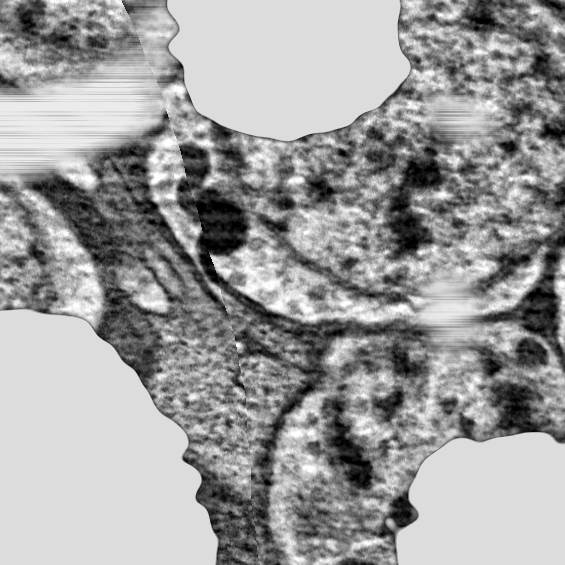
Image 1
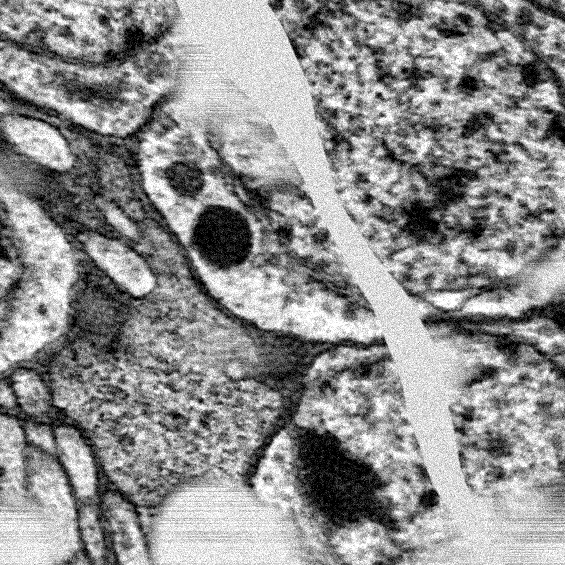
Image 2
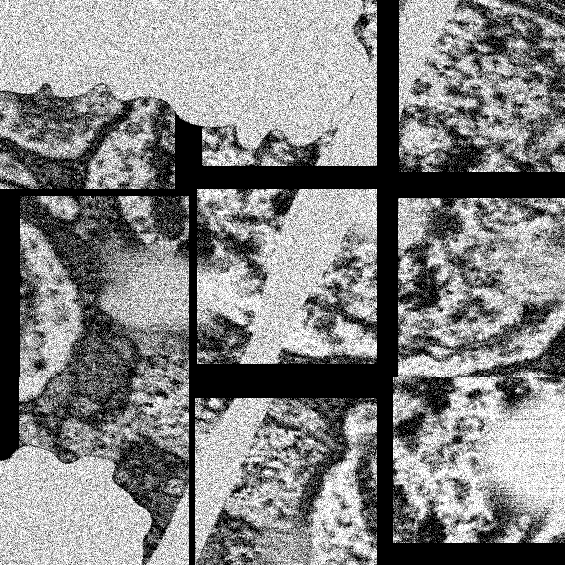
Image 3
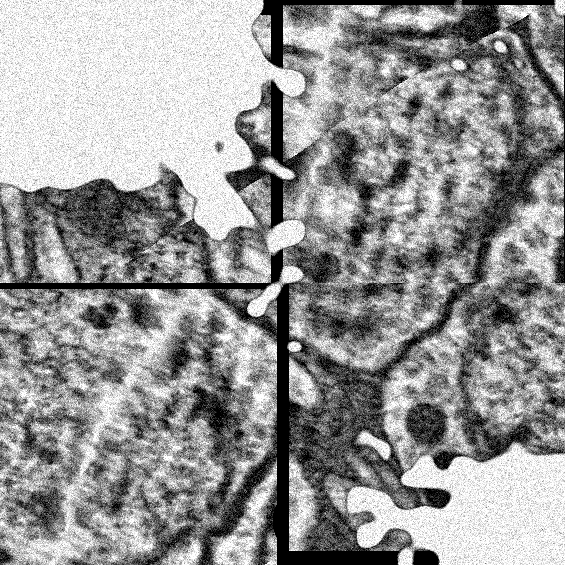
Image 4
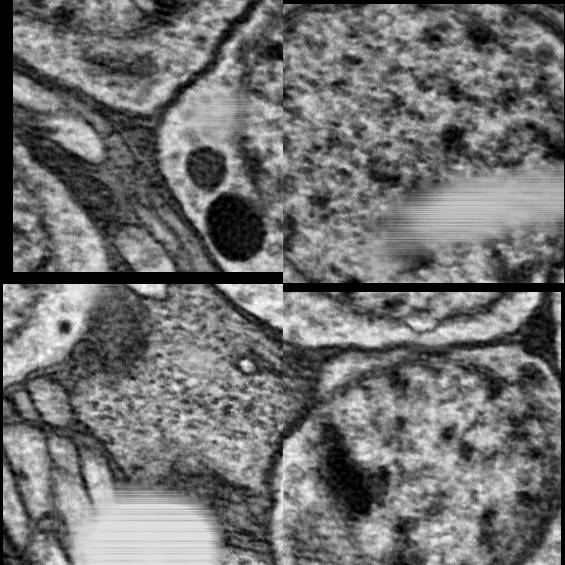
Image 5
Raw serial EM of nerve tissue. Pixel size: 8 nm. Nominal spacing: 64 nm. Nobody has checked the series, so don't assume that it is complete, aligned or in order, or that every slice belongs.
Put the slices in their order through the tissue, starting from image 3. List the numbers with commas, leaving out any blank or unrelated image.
3, 1, 5, 4, 2

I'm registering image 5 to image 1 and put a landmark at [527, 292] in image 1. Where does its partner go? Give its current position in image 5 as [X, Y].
[527, 317]

